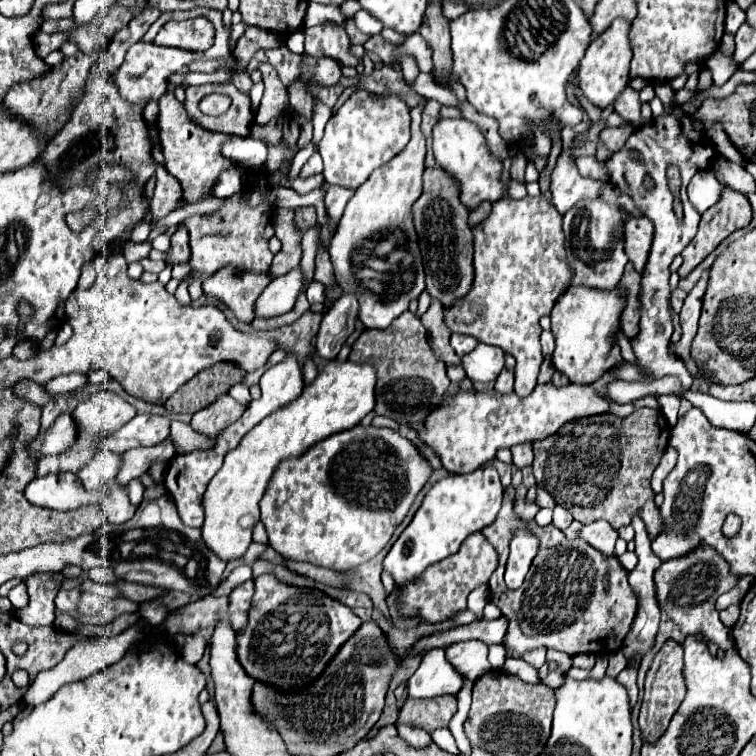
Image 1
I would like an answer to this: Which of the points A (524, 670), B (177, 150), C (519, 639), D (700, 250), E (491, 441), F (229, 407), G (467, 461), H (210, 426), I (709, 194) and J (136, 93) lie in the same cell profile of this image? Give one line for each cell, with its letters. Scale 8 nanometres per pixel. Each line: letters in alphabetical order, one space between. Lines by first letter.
A
B
C
D
E G
F H
I
J

